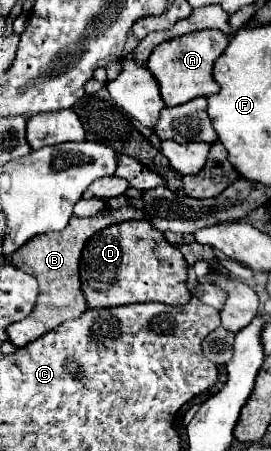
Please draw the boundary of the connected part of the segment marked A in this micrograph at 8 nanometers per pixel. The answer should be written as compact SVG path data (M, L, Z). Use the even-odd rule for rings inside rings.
M197 30L181 38L173 38L159 44L151 52L147 66L159 82L159 92L161 92L161 98L165 100L165 106L179 106L197 96L217 94L219 84L213 78L213 64L227 48L227 44L229 44L227 34L219 30Z

